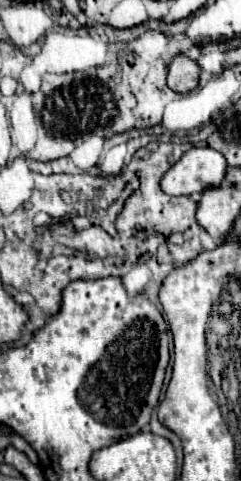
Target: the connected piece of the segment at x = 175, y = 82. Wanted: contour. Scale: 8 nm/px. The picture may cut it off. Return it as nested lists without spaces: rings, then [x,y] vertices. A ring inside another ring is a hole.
[[[178,55],[168,65],[168,87],[176,93],[188,93],[198,87],[200,67],[186,55]]]

